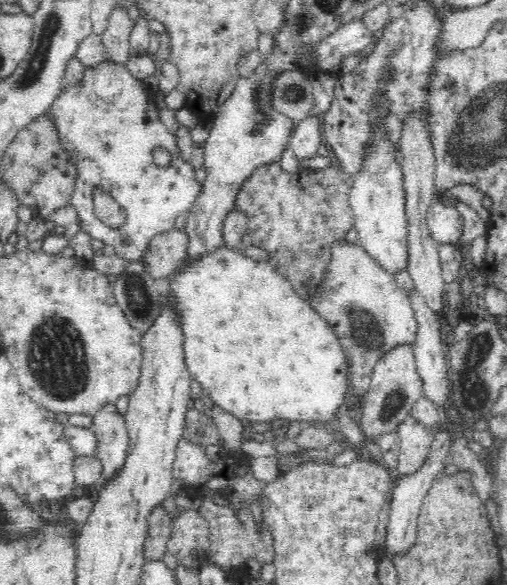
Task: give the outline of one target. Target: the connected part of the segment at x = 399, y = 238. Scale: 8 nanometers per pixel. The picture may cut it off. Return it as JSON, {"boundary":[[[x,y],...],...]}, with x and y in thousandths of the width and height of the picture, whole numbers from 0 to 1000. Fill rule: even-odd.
{"boundary":[[[746,229],[738,250],[722,255],[722,274],[710,296],[698,299],[686,342],[706,398],[702,415],[736,446],[769,470],[801,462],[807,432],[805,386],[799,369],[797,321],[785,262]]]}

